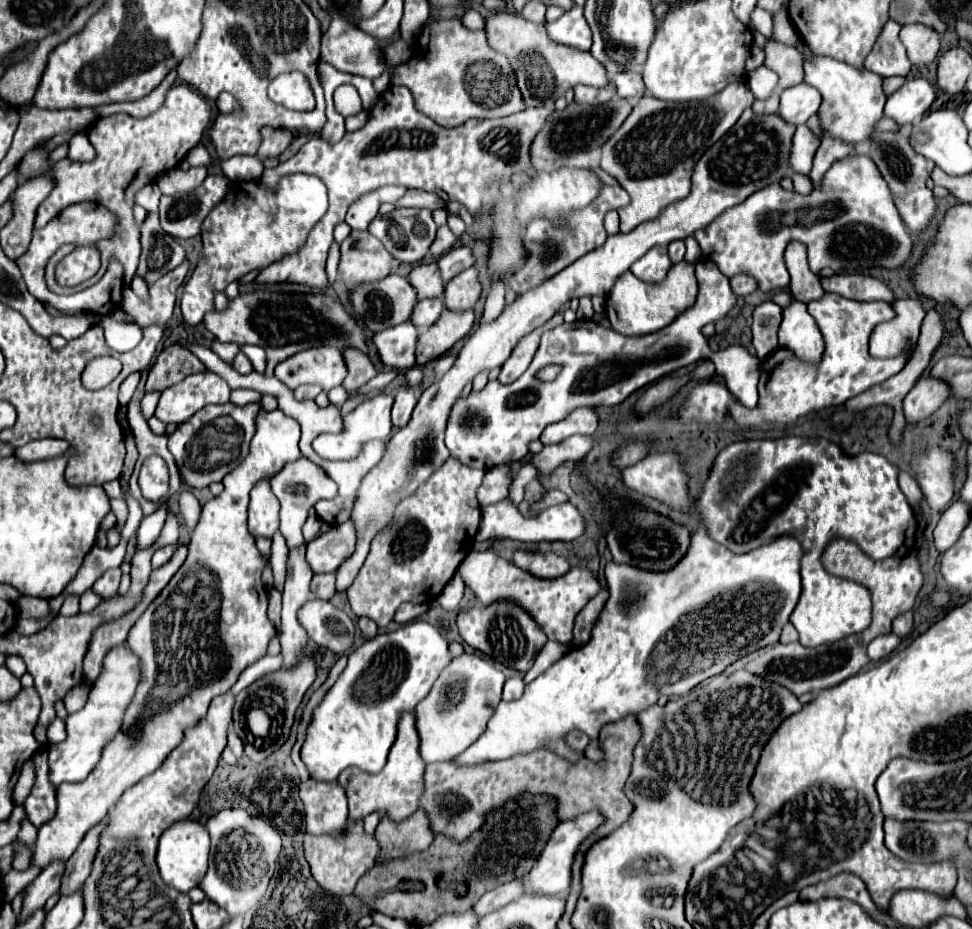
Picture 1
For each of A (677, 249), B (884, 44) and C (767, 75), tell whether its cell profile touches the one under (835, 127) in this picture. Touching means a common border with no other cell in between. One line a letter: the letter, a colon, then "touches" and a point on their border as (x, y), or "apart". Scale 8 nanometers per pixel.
A: apart
B: touches (873, 72)
C: apart

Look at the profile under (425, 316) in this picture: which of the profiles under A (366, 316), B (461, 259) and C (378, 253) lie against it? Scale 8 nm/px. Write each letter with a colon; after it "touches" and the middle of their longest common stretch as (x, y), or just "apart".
A: touches (412, 309)
B: apart
C: apart

